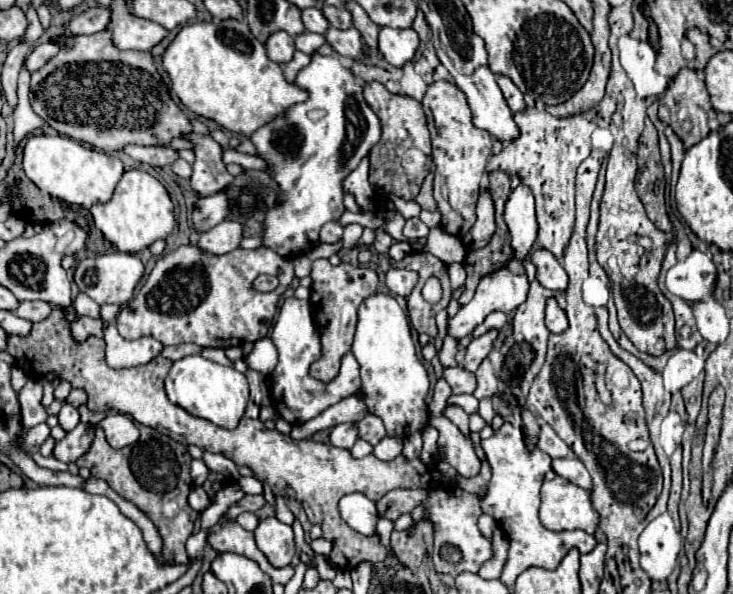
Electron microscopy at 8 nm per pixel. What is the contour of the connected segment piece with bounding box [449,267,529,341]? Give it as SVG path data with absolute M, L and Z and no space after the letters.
M503 267L499 269L497 273L491 273L487 277L481 279L481 283L477 285L477 291L475 291L475 297L463 305L457 315L449 321L449 333L459 341L463 339L467 333L471 333L479 323L485 321L485 317L493 311L503 311L503 313L509 313L513 309L517 309L517 305L521 305L525 301L529 293L529 281L527 281L527 275L525 273L513 273L509 267Z

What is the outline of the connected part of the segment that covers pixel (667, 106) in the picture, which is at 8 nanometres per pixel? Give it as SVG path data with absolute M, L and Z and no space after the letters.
M681 69L659 101L658 117L673 127L673 131L677 133L677 137L683 141L685 147L693 147L709 135L711 111L713 111L713 107L711 107L709 93L707 93L707 87L705 87L705 81L701 79L701 75L697 75L697 71L691 71L691 69Z

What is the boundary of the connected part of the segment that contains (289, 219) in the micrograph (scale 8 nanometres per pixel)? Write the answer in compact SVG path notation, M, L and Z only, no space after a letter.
M313 53L311 63L299 71L295 83L309 91L309 99L305 103L289 107L285 115L259 127L251 135L257 153L269 163L269 171L283 191L283 203L269 209L265 215L263 245L289 259L303 255L305 251L309 251L309 247L319 243L321 227L327 221L335 221L341 217L341 213L345 211L341 181L359 165L359 161L381 137L379 117L373 113L373 109L369 109L369 105L365 105L363 87L357 83L355 75L341 65L339 55Z

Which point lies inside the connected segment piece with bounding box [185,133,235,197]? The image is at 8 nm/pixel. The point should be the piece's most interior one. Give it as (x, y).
(209, 175)

